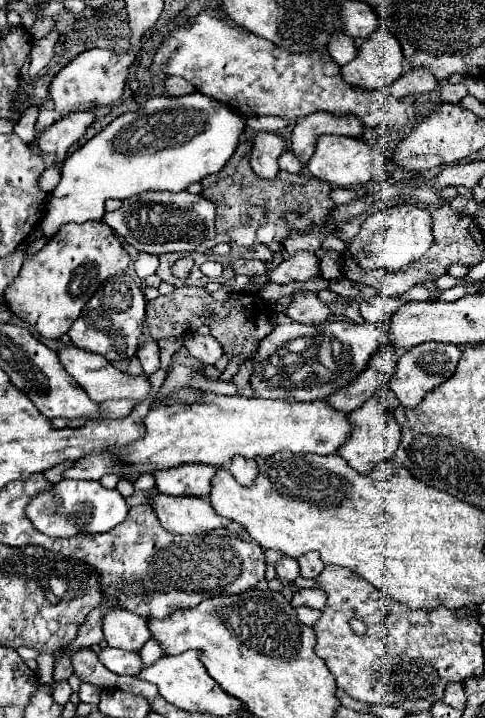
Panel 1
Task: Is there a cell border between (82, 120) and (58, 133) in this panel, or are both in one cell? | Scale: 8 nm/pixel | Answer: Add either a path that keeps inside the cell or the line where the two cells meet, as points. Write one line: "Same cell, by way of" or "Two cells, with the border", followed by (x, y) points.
Same cell, by way of (69, 125)

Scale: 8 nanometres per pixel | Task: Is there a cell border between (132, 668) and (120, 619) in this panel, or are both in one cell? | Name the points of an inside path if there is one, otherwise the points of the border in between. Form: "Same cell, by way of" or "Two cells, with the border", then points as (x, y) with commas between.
Two cells, with the border (106, 647), (118, 648), (121, 650), (126, 650), (130, 653), (139, 653)

